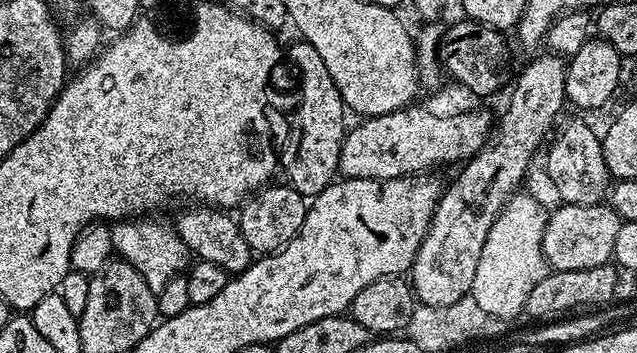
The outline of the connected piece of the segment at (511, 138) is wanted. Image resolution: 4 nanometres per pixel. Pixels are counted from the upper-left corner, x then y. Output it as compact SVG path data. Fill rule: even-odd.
M551 52L537 53L524 66L524 71L516 78L516 87L508 98L508 107L504 115L499 115L498 123L491 131L484 147L467 162L459 167L460 175L452 183L443 187L436 203L436 211L428 231L415 254L414 264L420 270L410 271L410 285L415 293L417 303L432 305L434 308L443 308L454 304L460 297L466 296L475 287L478 261L484 255L486 236L490 236L490 228L494 224L496 215L504 209L508 199L517 193L520 181L528 174L528 165L532 162L532 153L545 145L544 136L552 126L552 121L560 114L560 109L566 106L564 93L566 92L566 76L568 68L565 59Z

